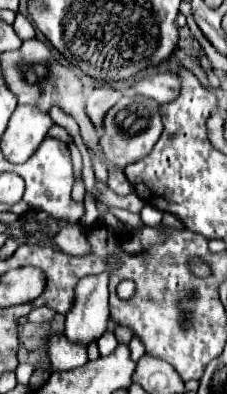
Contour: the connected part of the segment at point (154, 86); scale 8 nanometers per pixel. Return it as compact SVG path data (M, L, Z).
M174 73L146 75L140 81L136 81L132 89L138 95L150 97L158 103L170 103L174 101L174 97L178 97L178 77L174 77Z

